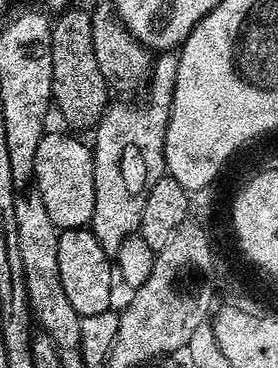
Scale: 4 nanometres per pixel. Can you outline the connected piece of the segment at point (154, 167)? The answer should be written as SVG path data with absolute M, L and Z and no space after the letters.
M160 52L152 64L149 82L152 89L147 103L141 107L129 103L110 104L93 131L95 198L89 228L108 255L118 254L123 242L138 234L149 191L153 191L153 183L165 175L165 131L171 122L178 66L176 52Z

